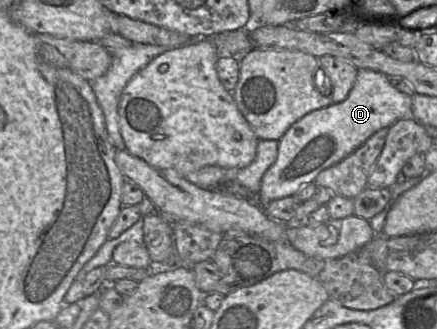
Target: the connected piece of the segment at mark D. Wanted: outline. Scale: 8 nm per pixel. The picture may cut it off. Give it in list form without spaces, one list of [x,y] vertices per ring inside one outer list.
[[[358,69],[355,83],[344,101],[306,114],[281,137],[277,159],[262,177],[258,205],[263,208],[273,200],[293,196],[302,186],[314,182],[322,170],[353,153],[378,130],[411,117],[411,110],[412,97],[393,87],[386,74]]]

